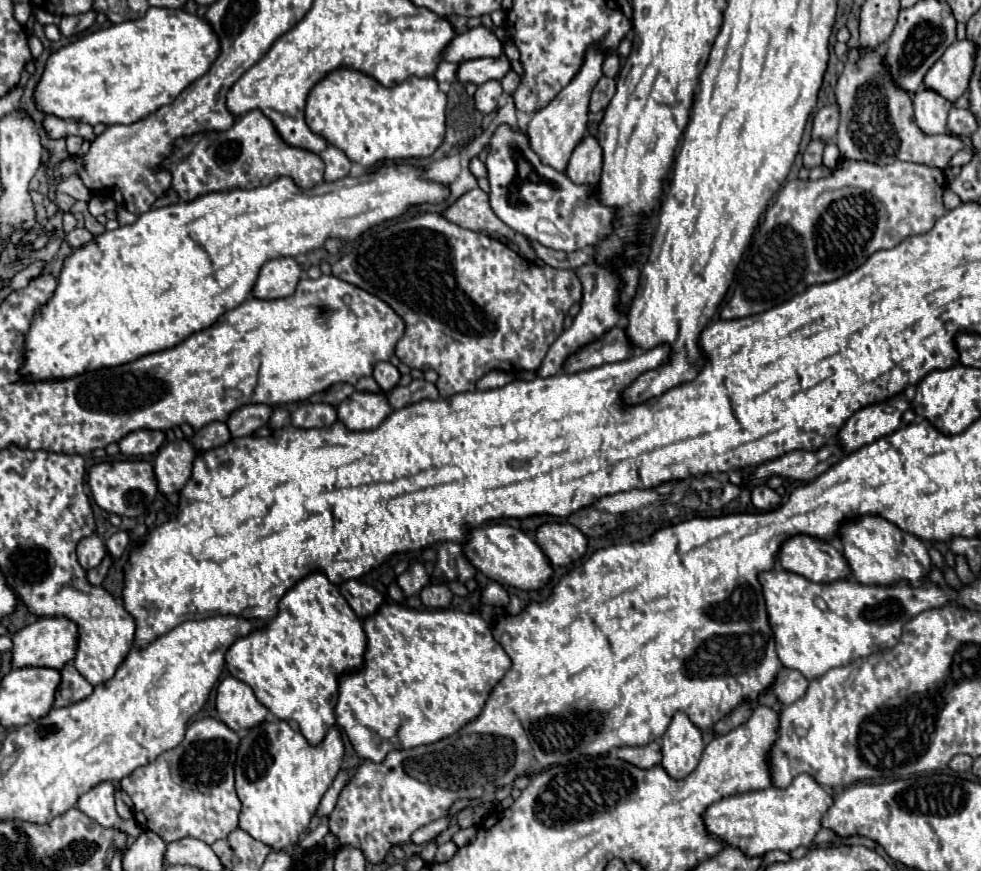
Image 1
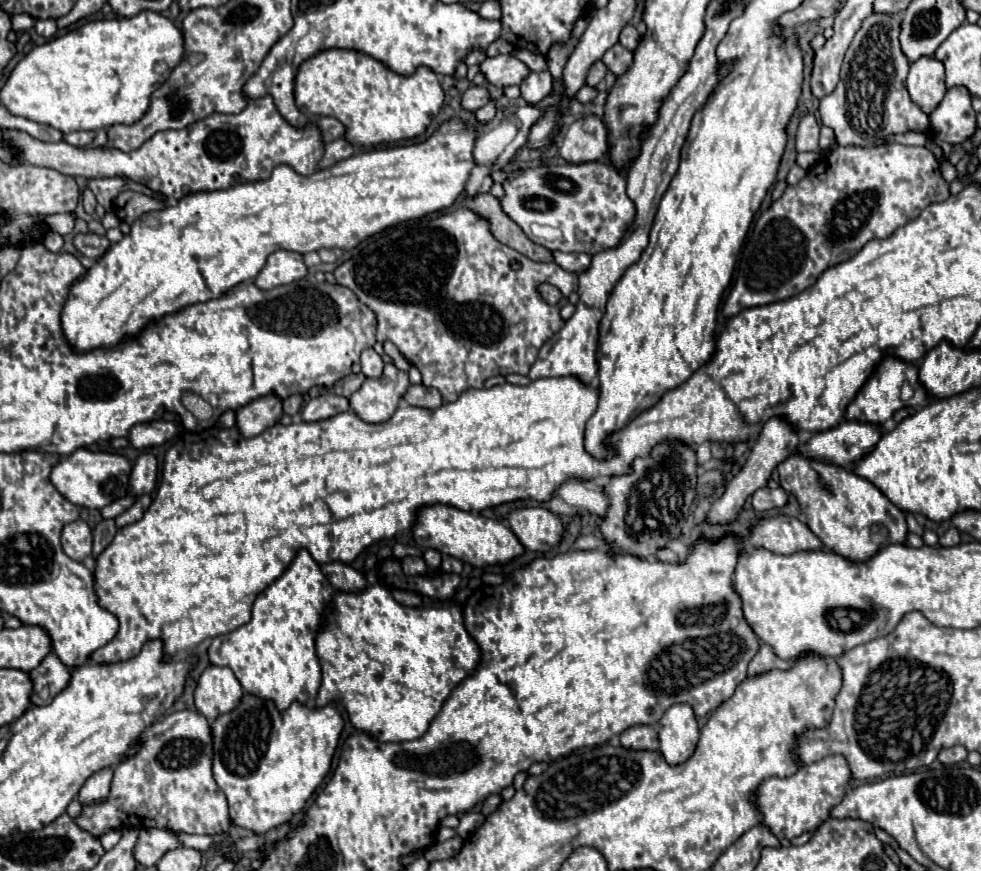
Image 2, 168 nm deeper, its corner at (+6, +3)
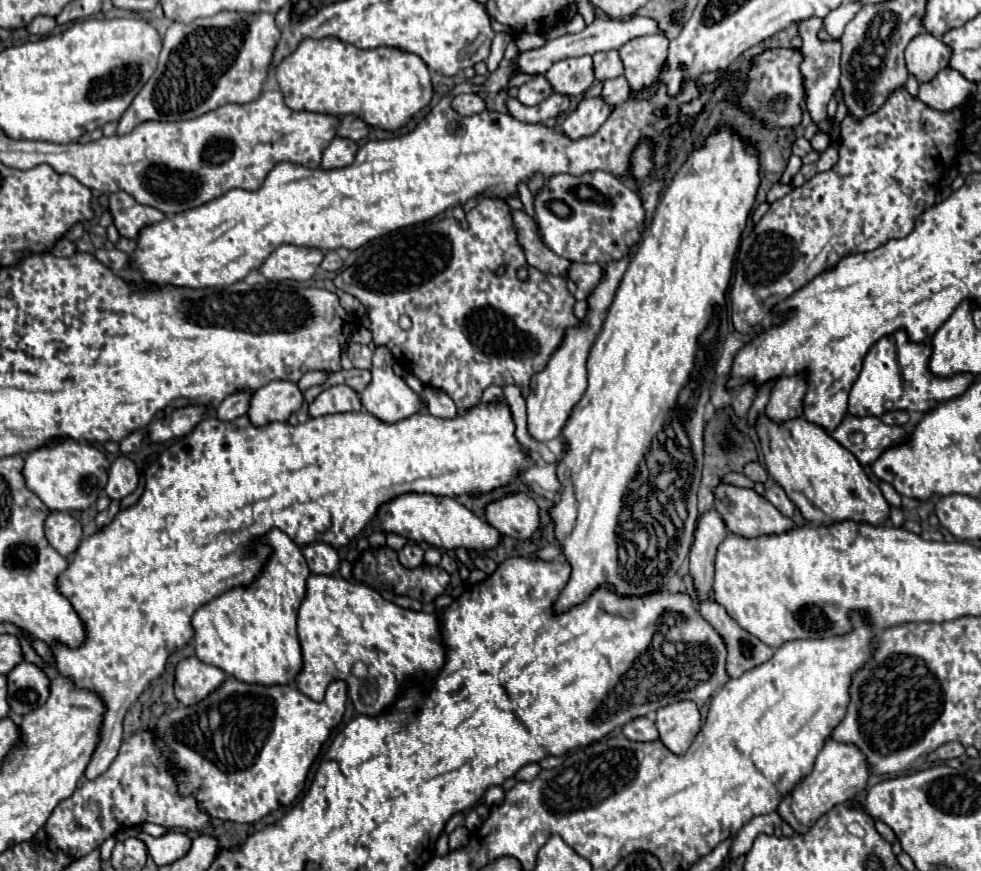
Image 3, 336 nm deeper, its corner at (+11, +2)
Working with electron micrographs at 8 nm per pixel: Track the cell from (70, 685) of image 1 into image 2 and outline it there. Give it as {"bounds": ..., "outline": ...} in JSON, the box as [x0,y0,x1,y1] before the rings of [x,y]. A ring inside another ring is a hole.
{"bounds":[30,652,72,706],"outline":[[[52,652],[42,660],[38,668],[30,672],[30,678],[34,682],[32,704],[44,706],[44,704],[50,704],[68,686],[68,680],[72,678],[72,674],[70,674],[70,668],[66,668],[60,662],[60,658]]]}

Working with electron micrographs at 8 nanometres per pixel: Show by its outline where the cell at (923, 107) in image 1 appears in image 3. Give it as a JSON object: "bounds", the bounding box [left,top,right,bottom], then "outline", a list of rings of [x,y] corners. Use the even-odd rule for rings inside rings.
{"bounds":[905,31,951,83],"outline":[[[923,31],[911,39],[905,49],[905,61],[909,73],[917,77],[919,83],[933,79],[941,69],[949,65],[951,47],[943,43],[943,39]]]}

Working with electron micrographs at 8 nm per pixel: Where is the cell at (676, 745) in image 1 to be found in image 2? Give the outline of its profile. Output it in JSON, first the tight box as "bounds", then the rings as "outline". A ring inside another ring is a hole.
{"bounds":[656,704,698,766],"outline":[[[688,704],[670,706],[656,724],[660,738],[660,752],[670,766],[686,762],[698,744],[698,722]]]}

